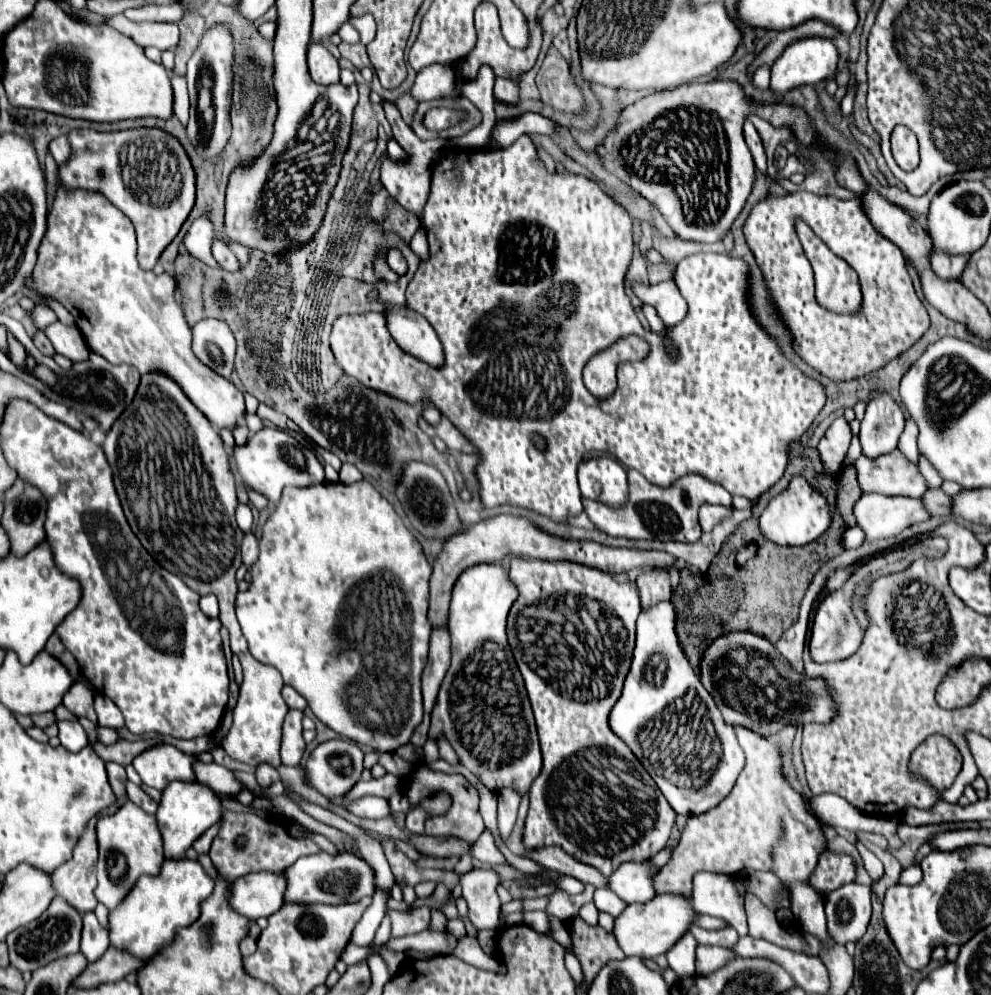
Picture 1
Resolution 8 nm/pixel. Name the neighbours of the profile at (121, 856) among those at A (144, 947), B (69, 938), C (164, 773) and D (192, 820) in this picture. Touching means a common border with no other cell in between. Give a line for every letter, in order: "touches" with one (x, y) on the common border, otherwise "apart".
A: touches (135, 884)
B: apart
C: apart
D: touches (160, 836)

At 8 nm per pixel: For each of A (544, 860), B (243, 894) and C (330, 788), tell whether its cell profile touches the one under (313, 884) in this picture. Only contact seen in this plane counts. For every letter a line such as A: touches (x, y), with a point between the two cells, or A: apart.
A: apart
B: touches (286, 886)
C: apart

